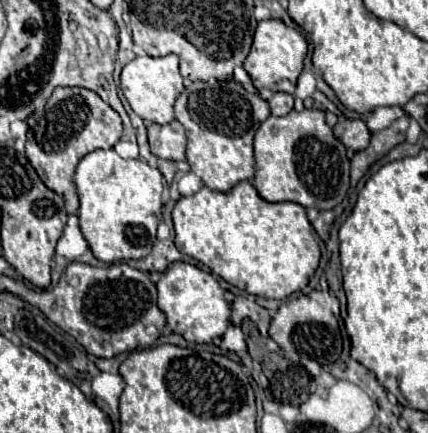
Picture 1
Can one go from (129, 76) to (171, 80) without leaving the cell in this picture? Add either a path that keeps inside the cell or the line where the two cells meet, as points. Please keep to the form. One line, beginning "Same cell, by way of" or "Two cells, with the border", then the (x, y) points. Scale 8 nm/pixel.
Same cell, by way of (150, 73)

